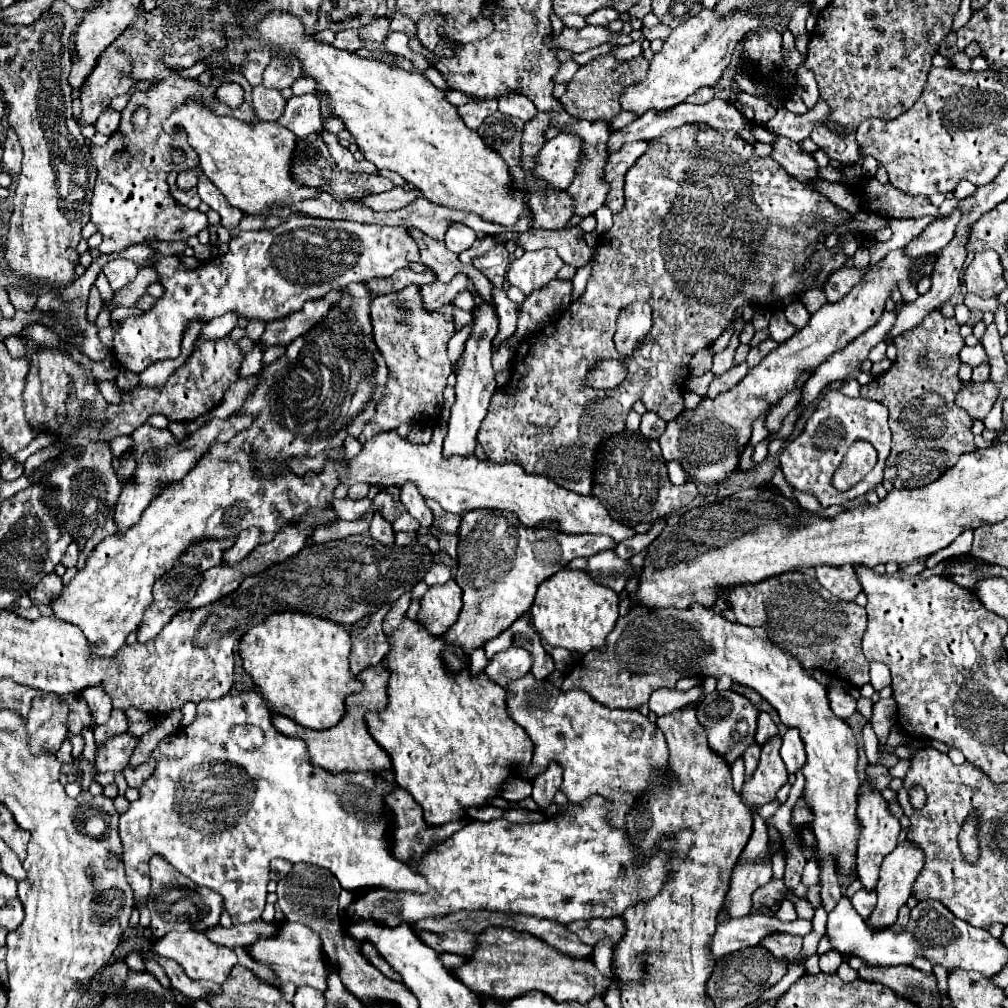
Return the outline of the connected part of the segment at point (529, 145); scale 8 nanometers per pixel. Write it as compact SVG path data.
M537 114L531 122L525 124L525 130L523 130L523 154L521 154L521 160L523 160L523 166L527 170L533 168L533 158L539 154L545 138L543 138L543 130L549 128L549 120L547 120L547 114Z

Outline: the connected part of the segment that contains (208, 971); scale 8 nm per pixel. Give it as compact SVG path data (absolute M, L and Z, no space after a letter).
M187 930L187 932L169 932L165 938L155 942L155 952L175 960L185 974L191 980L213 980L217 984L223 984L231 972L231 968L237 964L237 954L231 948L217 946L199 930Z

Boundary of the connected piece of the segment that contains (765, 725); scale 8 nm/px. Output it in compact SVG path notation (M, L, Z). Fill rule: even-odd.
M761 712L759 714L759 726L757 726L757 734L755 734L755 742L759 746L763 746L767 740L775 738L777 736L777 726L775 722L771 720L771 716L767 712Z

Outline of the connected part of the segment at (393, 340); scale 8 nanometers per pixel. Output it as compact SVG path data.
M415 286L401 290L399 296L387 294L373 298L369 316L375 344L389 368L389 382L387 392L375 406L375 416L363 430L365 438L393 430L403 422L423 422L439 414L443 406L443 388L447 386L447 376L451 374L447 342L455 334L453 306L447 304L439 312L425 312L421 308L421 294Z

